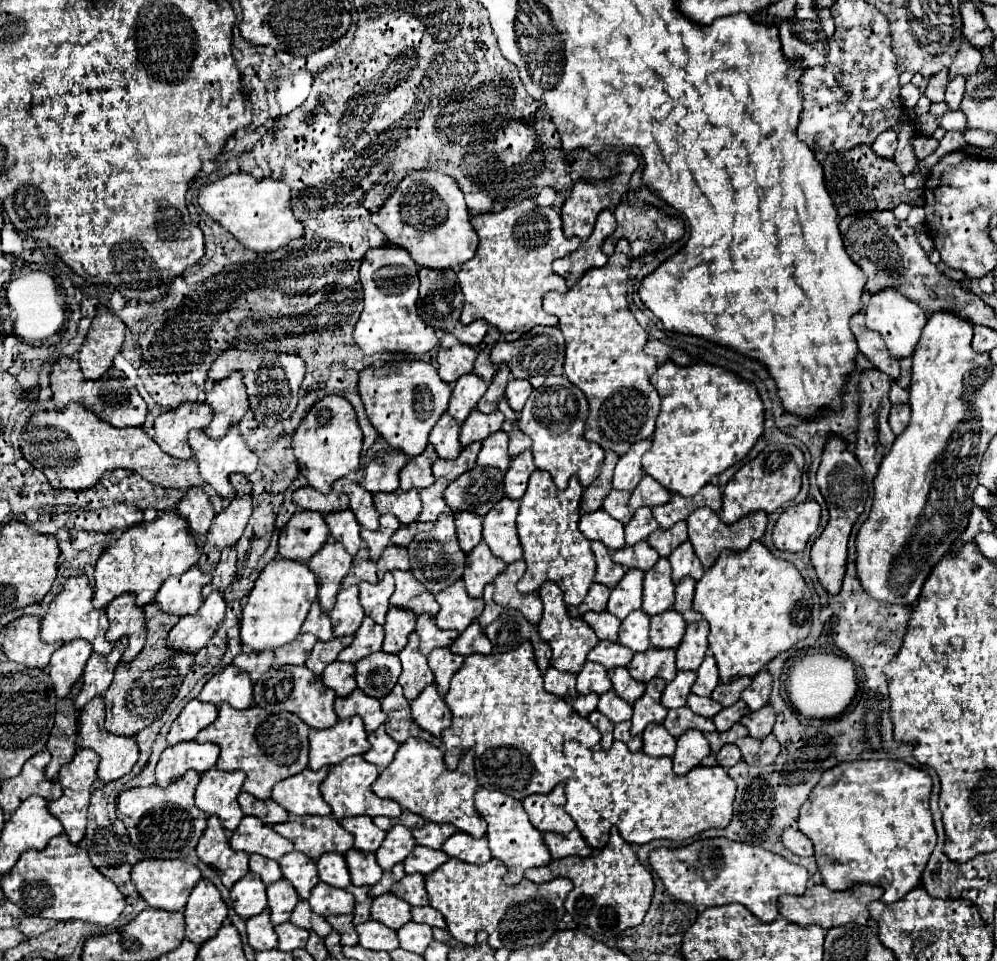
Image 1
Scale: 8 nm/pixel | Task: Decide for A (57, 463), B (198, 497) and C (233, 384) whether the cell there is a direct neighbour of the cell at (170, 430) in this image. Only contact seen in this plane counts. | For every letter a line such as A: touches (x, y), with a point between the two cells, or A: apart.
A: touches (168, 453)
B: apart
C: touches (211, 413)

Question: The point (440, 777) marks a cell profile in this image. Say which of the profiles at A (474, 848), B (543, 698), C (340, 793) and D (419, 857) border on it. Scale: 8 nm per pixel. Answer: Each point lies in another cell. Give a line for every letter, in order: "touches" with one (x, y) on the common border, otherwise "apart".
A: touches (470, 835)
B: touches (474, 766)
C: touches (384, 797)
D: apart

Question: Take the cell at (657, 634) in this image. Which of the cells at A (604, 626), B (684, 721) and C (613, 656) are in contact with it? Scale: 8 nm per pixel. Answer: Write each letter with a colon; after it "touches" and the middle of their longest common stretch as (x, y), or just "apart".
A: apart
B: apart
C: apart

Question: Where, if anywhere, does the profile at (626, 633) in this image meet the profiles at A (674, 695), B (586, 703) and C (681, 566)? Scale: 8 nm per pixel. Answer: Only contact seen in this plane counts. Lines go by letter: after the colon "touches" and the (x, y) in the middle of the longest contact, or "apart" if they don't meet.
A: apart
B: apart
C: apart

